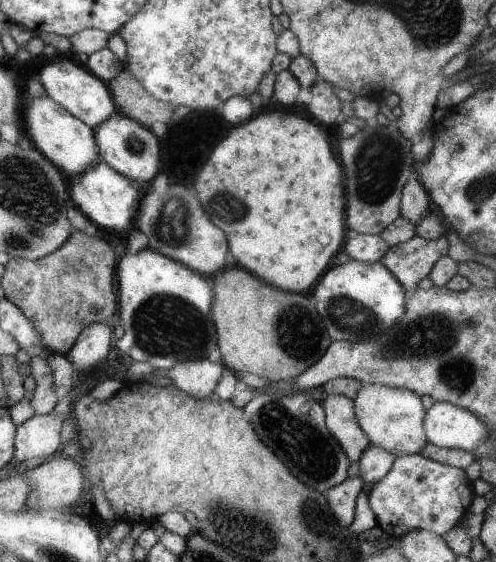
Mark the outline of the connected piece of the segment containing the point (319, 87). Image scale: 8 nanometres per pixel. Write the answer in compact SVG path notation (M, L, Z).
M319 79L312 87L312 101L308 105L309 111L319 122L329 126L339 125L341 119L341 100L337 98L333 85L325 79Z

